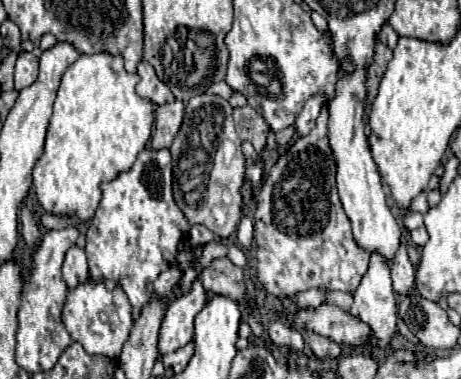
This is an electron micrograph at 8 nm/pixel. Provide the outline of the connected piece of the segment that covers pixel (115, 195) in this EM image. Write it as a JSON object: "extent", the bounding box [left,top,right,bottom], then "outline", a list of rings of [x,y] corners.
{"extent":[86,150,190,320],"outline":[[[142,150],[128,172],[102,184],[102,200],[94,220],[86,230],[86,256],[92,280],[102,280],[106,288],[122,284],[134,320],[142,304],[154,296],[154,280],[176,264],[178,244],[190,232],[190,222],[182,216],[172,196],[172,162],[168,150]]]}

